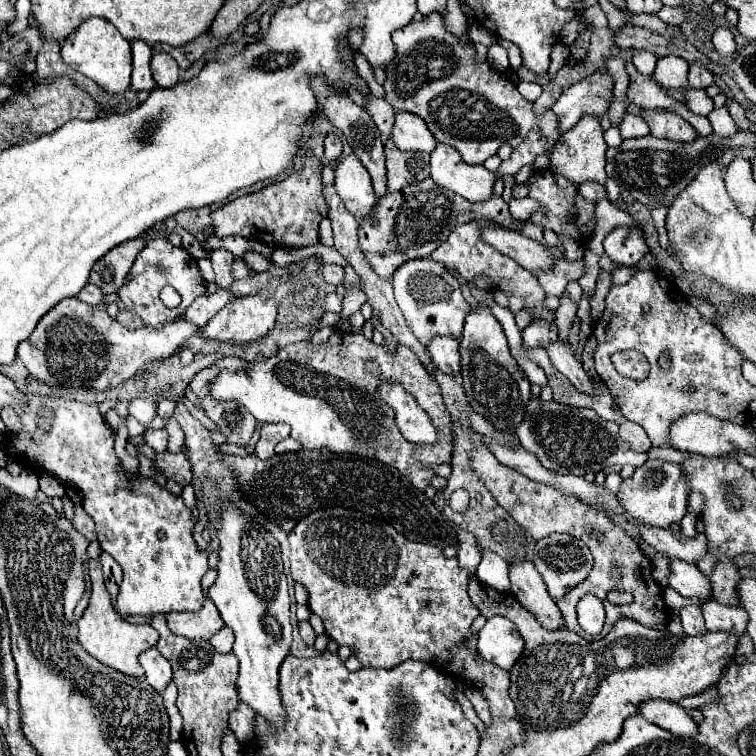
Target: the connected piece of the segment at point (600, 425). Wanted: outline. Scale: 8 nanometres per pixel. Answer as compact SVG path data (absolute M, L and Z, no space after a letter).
M531 399L529 407L527 407L527 415L521 423L521 427L517 427L517 437L521 447L525 447L525 451L533 453L543 467L547 467L549 471L557 471L557 473L571 473L571 475L585 475L587 471L599 473L605 471L611 465L633 465L633 467L641 467L647 461L645 453L633 453L627 443L621 441L619 437L619 427L615 421L603 421L593 409L575 409L575 407L567 407L561 405L557 401L541 401L541 399Z

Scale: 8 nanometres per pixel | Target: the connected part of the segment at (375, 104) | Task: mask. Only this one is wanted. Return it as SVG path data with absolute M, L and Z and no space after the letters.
M379 97L365 99L365 103L367 103L367 113L373 117L379 131L383 135L389 135L393 123L395 123L395 109L385 99L379 99Z

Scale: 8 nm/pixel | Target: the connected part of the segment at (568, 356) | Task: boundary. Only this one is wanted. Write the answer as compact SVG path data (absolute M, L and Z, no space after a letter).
M561 339L551 341L551 343L547 345L547 353L549 353L555 369L561 371L561 373L573 383L573 387L575 387L577 391L589 393L589 395L595 393L595 391L593 391L595 385L593 385L591 377L583 371L581 363L573 357L573 349L571 349L569 345L565 345Z

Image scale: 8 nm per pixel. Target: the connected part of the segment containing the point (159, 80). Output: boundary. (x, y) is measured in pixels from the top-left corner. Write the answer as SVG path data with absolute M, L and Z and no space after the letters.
M155 51L151 57L153 79L159 87L173 87L179 81L179 65L175 59L163 51Z

